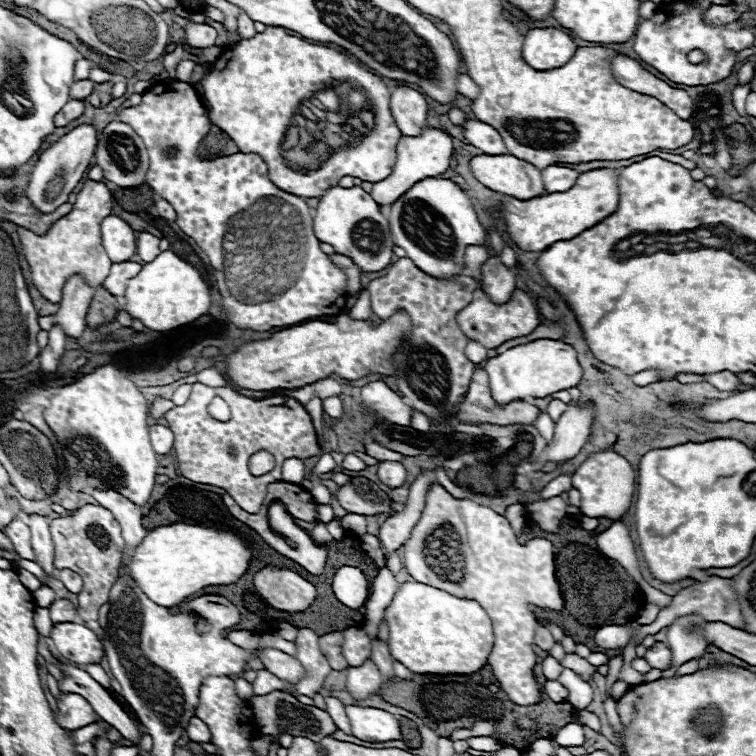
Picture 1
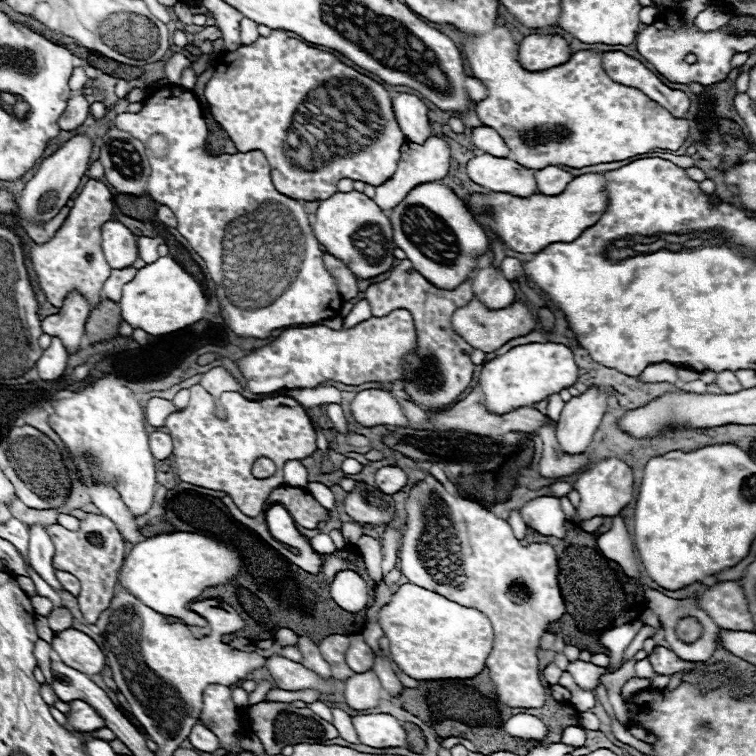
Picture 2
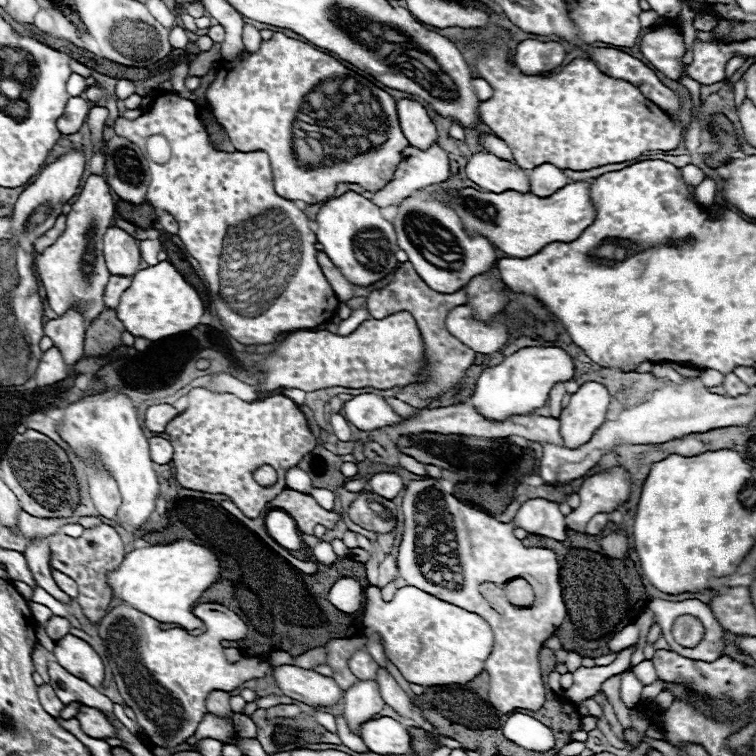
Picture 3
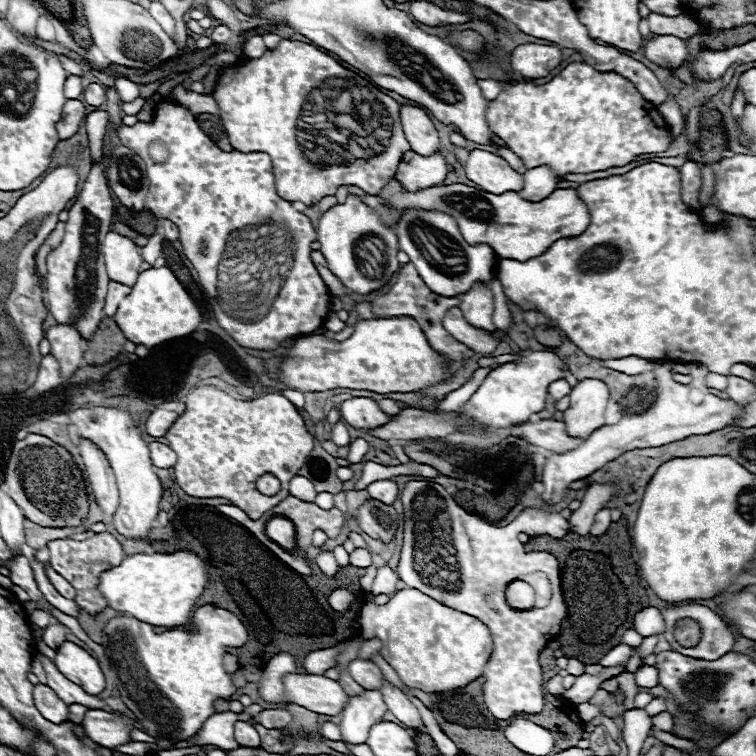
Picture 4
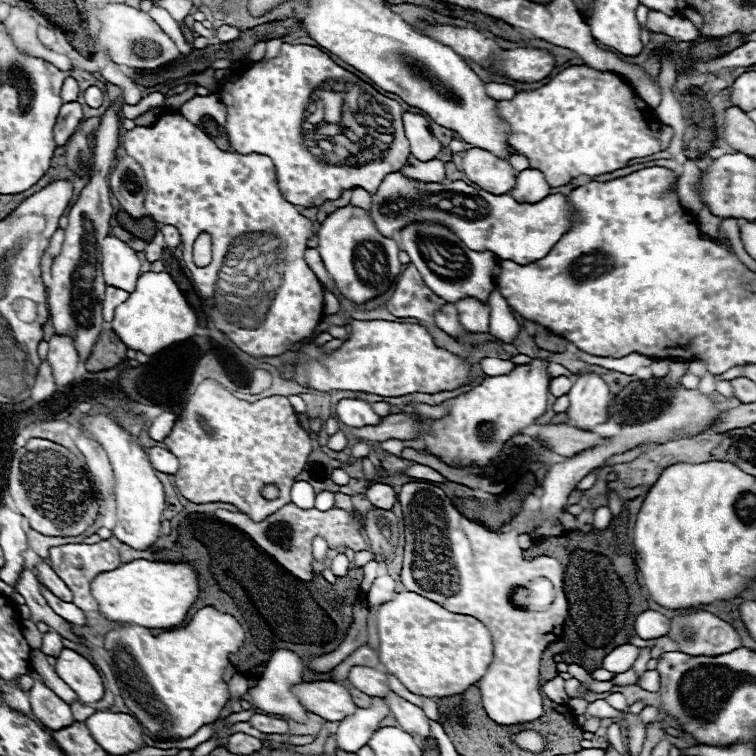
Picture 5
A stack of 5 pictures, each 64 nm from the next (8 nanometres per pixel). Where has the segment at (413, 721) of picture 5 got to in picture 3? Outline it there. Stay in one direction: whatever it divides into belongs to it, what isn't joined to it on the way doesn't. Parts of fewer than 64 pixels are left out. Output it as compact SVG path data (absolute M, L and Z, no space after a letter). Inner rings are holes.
M378 668L378 676L376 676L378 684L380 684L380 692L386 704L390 704L398 714L402 716L410 716L412 712L412 704L410 698L406 696L406 692L400 688L400 684L392 678L392 674L386 668Z

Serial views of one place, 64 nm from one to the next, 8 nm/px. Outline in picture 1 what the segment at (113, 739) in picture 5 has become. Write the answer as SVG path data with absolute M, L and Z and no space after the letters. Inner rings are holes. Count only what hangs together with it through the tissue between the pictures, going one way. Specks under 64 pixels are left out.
M60 692L56 706L58 706L58 712L54 714L54 718L66 730L76 730L76 728L82 728L86 724L98 722L98 716L92 710L90 702L74 692Z

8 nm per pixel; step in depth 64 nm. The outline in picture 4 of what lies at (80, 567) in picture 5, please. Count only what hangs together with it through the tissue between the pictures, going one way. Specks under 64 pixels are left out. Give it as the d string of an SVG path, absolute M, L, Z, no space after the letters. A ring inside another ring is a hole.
M98 532L92 538L86 538L86 540L80 540L80 542L70 540L70 538L50 540L48 542L48 552L50 552L50 562L48 564L76 588L76 598L74 598L76 604L84 612L88 612L90 616L100 614L106 608L106 598L98 590L100 574L114 568L114 566L118 566L124 560L122 544L114 538L114 534Z

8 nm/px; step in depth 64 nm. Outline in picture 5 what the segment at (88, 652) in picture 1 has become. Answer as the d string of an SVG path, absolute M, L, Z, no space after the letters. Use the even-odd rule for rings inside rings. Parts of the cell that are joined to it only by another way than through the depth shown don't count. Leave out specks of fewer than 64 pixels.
M62 648L54 668L58 676L62 676L62 680L78 694L82 704L92 704L104 696L100 672L88 658L84 658L76 650Z

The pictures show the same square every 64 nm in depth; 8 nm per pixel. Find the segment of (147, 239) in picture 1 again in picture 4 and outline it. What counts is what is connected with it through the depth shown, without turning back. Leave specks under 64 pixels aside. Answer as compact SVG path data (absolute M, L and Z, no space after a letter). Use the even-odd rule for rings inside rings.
M156 234L154 238L150 238L150 240L148 240L148 244L140 248L142 260L144 260L144 262L148 262L148 264L154 264L154 262L156 262L156 258L162 254L162 242L164 242L162 234Z

